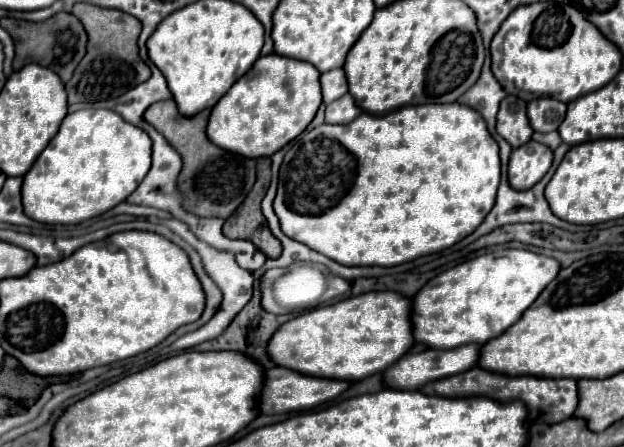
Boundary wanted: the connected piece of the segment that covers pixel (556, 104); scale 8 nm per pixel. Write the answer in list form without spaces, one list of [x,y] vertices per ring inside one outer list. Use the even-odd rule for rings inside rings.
[[[545,97],[545,99],[533,99],[527,105],[527,117],[529,123],[533,127],[533,131],[539,133],[549,133],[549,131],[557,131],[557,127],[561,125],[563,117],[565,117],[567,105],[563,101]]]

